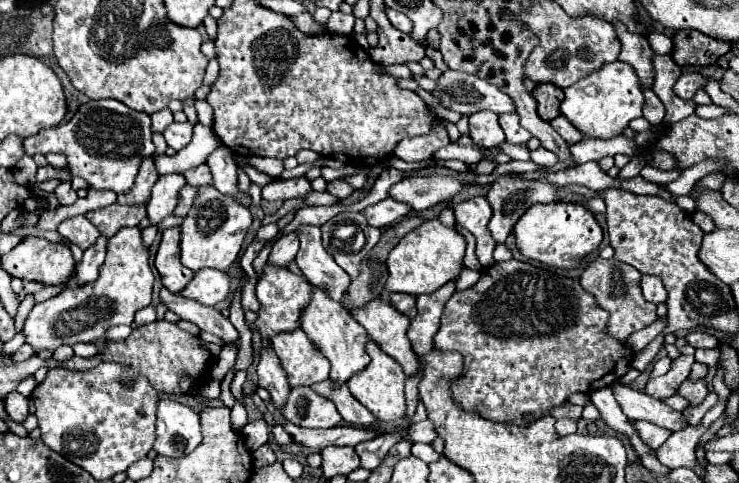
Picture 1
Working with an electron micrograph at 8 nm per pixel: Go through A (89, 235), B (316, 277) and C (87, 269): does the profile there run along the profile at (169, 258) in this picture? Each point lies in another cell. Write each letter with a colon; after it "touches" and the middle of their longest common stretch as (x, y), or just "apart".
A: apart
B: apart
C: apart

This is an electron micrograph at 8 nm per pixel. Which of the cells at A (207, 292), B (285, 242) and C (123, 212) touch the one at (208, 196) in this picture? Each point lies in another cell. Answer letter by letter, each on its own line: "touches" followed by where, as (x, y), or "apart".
A: touches (210, 268)
B: apart
C: apart

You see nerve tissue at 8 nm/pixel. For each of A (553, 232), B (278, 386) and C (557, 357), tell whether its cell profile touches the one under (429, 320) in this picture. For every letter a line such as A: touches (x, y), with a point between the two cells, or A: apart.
A: apart
B: apart
C: touches (440, 318)

